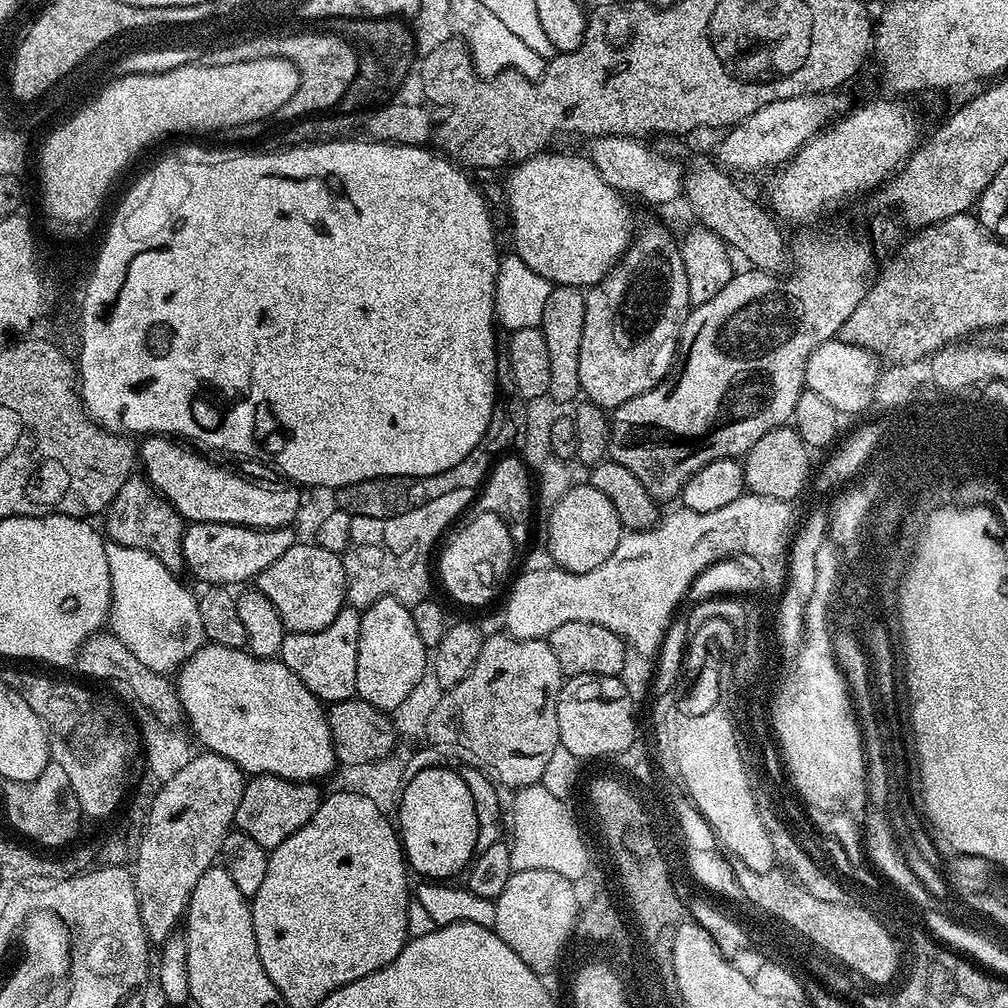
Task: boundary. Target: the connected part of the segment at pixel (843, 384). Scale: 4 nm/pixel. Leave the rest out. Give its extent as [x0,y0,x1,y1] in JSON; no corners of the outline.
[804,338,882,414]

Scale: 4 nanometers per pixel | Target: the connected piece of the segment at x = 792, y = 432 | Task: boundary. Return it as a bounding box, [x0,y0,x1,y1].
[742,427,814,501]

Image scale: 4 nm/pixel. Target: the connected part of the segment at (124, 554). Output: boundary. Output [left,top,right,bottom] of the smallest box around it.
[108,544,206,673]

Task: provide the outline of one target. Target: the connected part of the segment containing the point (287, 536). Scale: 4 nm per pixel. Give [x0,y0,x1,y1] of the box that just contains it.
[182,522,298,586]

